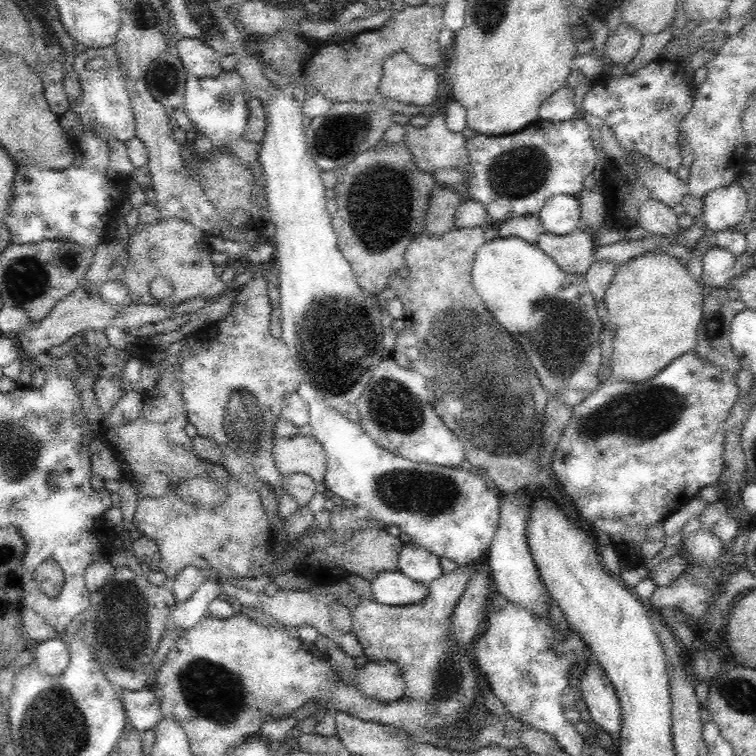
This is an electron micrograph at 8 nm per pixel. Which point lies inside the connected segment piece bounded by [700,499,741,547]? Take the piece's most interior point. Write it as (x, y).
(716, 519)

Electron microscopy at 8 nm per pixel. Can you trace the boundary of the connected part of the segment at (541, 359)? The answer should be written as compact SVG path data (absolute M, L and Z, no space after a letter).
M497 237L486 241L476 253L471 270L472 284L488 310L494 314L498 324L506 328L514 340L522 344L532 366L536 368L549 397L574 408L581 400L596 390L601 383L598 370L602 366L601 332L606 323L598 317L596 301L587 285L584 274L564 272L556 262L534 244L528 244L521 238Z

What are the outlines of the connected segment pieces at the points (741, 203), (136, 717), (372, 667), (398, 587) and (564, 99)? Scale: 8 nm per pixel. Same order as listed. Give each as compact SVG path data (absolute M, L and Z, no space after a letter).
M735 182L715 188L702 200L703 213L700 218L704 220L705 228L714 232L737 228L747 212L748 194Z
M150 688L138 691L123 690L121 699L127 720L140 732L152 729L163 718L160 701Z
M368 661L363 667L354 668L354 685L372 700L378 700L383 703L389 703L404 696L404 673L402 669L390 661Z
M399 570L380 572L374 580L371 580L371 587L374 601L389 607L418 604L430 592L430 583L412 580Z
M564 84L540 106L539 119L560 123L573 119L577 108L574 107L574 88Z

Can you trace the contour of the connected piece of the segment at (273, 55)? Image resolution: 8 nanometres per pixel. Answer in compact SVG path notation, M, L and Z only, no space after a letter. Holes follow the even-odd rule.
M406 5L404 10L393 14L383 27L354 33L353 37L339 44L335 37L318 41L294 32L278 30L264 38L260 57L274 71L287 76L290 90L302 85L306 94L312 89L332 102L370 102L378 96L382 64L392 54L406 52L412 60L427 67L434 67L441 61L439 36L445 28L443 16L442 7ZM301 42L306 42L304 48L300 48Z

